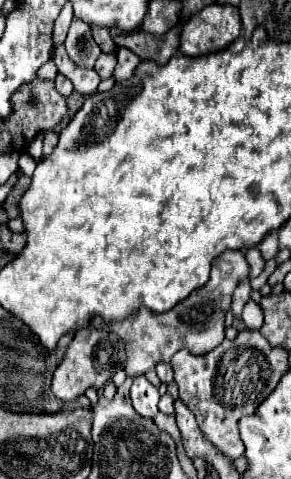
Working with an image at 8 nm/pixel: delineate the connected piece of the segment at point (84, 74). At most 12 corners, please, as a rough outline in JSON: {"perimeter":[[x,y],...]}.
{"perimeter":[[55,47],[57,69],[91,95],[101,81],[95,69],[81,69],[69,59],[65,47]]}

